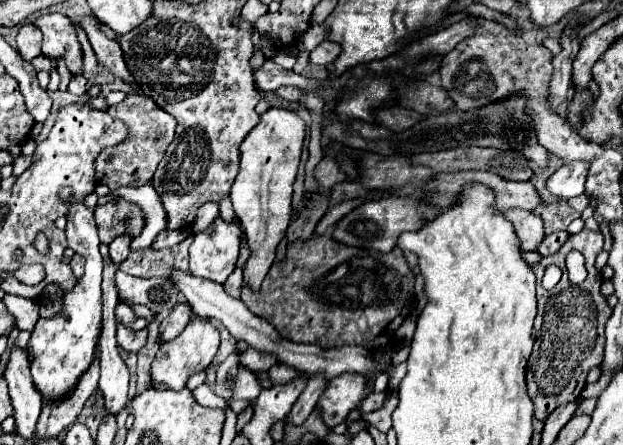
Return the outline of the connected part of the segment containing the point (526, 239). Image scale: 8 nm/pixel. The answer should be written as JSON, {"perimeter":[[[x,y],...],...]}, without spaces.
{"perimeter":[[[507,209],[503,215],[513,223],[515,235],[519,237],[521,249],[535,251],[539,243],[543,241],[543,221],[537,213],[525,211],[525,209]]]}

